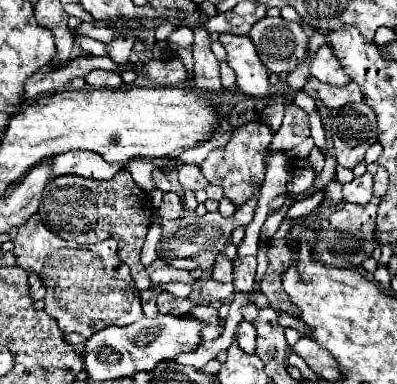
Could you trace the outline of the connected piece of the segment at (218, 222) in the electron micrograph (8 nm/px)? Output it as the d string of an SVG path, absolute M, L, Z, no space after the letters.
M258 194L252 196L246 204L238 206L238 210L232 218L224 218L220 212L208 212L206 216L190 214L190 216L178 218L178 220L166 220L166 218L160 218L160 214L156 214L156 210L154 210L154 220L158 220L160 228L162 228L162 238L158 242L158 256L162 260L166 260L168 264L172 264L174 268L184 268L184 270L200 268L206 272L212 270L216 256L224 252L232 230L238 226L246 226L252 220L256 202L258 202Z

